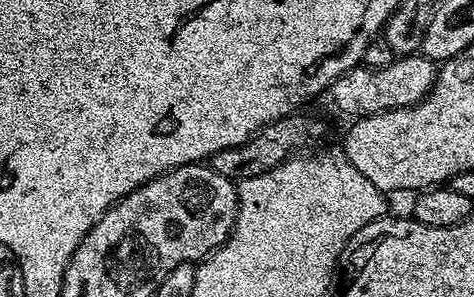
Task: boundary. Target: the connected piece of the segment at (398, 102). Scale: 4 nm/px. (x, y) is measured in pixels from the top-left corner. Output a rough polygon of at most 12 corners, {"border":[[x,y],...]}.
{"border":[[401,55],[331,86],[349,119],[402,109],[433,86],[434,62]]}

